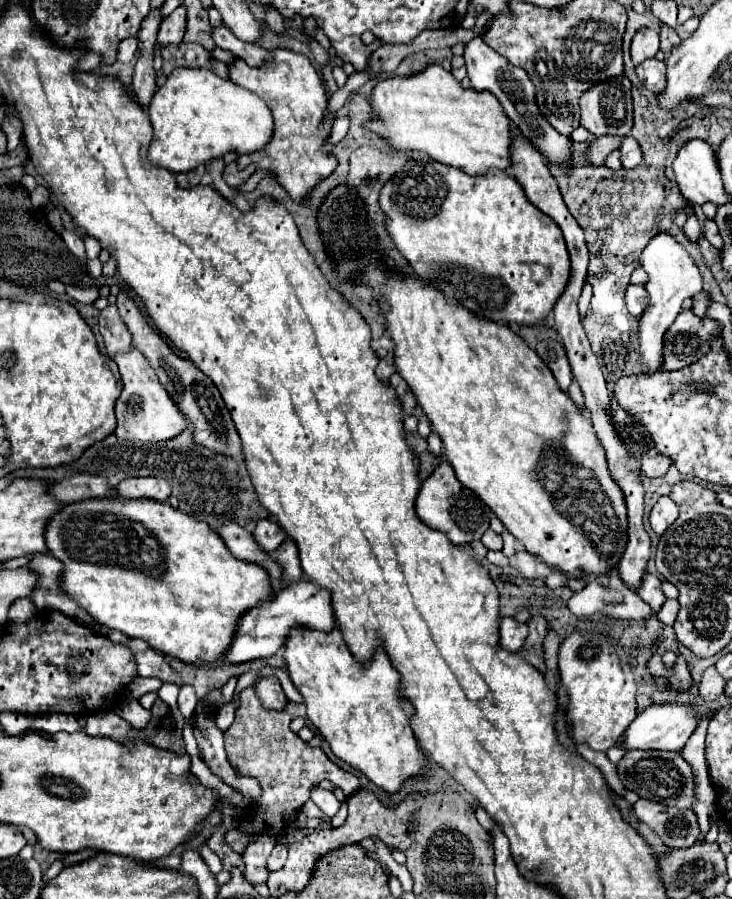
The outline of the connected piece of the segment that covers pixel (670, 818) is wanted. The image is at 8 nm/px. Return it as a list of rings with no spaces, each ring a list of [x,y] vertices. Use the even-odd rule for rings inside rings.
[[[639,799],[635,805],[637,817],[647,823],[669,847],[691,847],[701,839],[697,817],[691,809],[673,809],[669,805]]]

